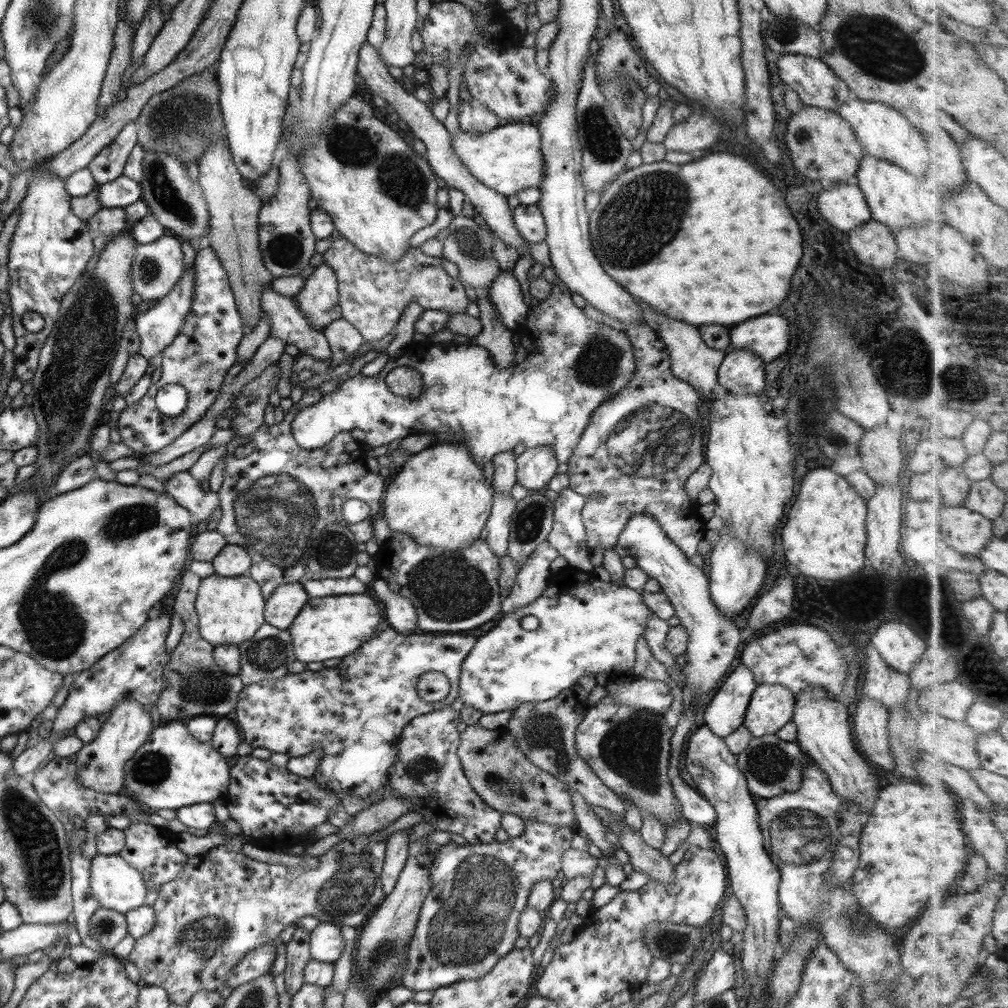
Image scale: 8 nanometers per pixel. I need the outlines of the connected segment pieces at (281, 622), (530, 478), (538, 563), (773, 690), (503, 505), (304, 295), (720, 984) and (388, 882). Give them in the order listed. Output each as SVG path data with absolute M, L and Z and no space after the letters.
M299 582L277 586L264 600L264 622L279 630L289 628L308 598Z
M533 446L514 458L516 484L528 492L541 491L546 487L556 473L558 464L550 448L551 446Z
M543 542L527 556L527 560L517 569L511 592L502 598L500 609L503 615L534 602L540 596L549 584L549 564L557 555L555 549Z
M779 684L756 685L745 711L742 725L752 738L774 734L791 720L795 699Z
M493 491L492 500L490 514L484 527L489 534L484 541L487 543L489 550L493 552L493 556L501 560L507 550L509 526L515 503L510 492L503 495Z
M317 265L303 283L302 289L296 294L295 301L299 312L305 317L307 325L315 331L323 332L323 328L340 317L338 305L337 283L333 270L327 265Z
M721 950L714 952L703 973L693 988L693 1005L702 1001L711 1001L721 992L732 989L734 983L735 956Z
M408 828L391 833L385 838L385 859L383 859L382 873L378 876L380 880L381 894L387 896L393 890L395 881L405 864L407 858Z

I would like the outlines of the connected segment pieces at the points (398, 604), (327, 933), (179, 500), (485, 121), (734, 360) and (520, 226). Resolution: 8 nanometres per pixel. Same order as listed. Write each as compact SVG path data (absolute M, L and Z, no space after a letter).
M373 579L371 590L381 601L383 619L397 634L408 635L417 632L415 608L405 598L391 593L388 589L385 580Z
M317 923L309 934L309 955L316 962L335 963L343 951L340 927Z
M177 472L164 483L164 491L176 504L185 507L194 524L209 521L212 511L218 507L220 493L203 492L187 472Z
M475 98L467 102L459 100L457 106L458 124L465 134L483 134L501 124L493 113L487 111Z
M735 348L722 358L717 382L734 395L756 395L765 391L764 362L755 353Z
M516 204L511 211L513 226L519 236L531 244L537 244L545 240L546 228L543 217L537 205Z

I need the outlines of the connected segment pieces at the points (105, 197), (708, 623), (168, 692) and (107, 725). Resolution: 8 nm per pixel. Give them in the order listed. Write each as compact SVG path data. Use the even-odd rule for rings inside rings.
M121 174L115 180L98 185L97 199L101 208L125 208L141 199L141 187L138 182Z
M644 513L632 515L624 530L620 531L616 546L625 548L627 556L635 559L635 566L645 572L649 580L657 581L660 592L675 610L679 619L678 626L687 634L685 665L681 667L684 695L684 706L699 704L703 694L713 688L715 682L731 666L731 660L737 654L737 646L744 642L745 636L739 636L739 630L733 626L733 620L724 618L711 602L707 586L707 576L701 568L693 566L689 558L677 548L661 528Z
M182 572L179 590L175 596L172 612L181 618L183 632L179 642L169 655L169 662L162 670L165 689L157 695L157 712L161 722L177 721L187 724L193 717L209 716L223 718L235 710L237 698L243 687L238 675L229 675L217 666L212 657L213 646L199 637L198 618L194 609L196 593L202 578L193 572Z
M123 699L119 701L111 712L107 720L100 724L97 737L81 745L76 752L75 766L77 766L77 776L81 786L101 792L103 794L122 794L123 788L123 765L148 738L153 728L149 713L141 707L141 703L133 699Z

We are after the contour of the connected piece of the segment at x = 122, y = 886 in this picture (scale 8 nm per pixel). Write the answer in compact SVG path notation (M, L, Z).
M96 854L91 859L89 888L91 888L91 894L93 894L93 898L97 899L100 907L121 914L125 914L129 910L139 908L143 905L146 891L141 874L135 868L129 866L118 854Z

